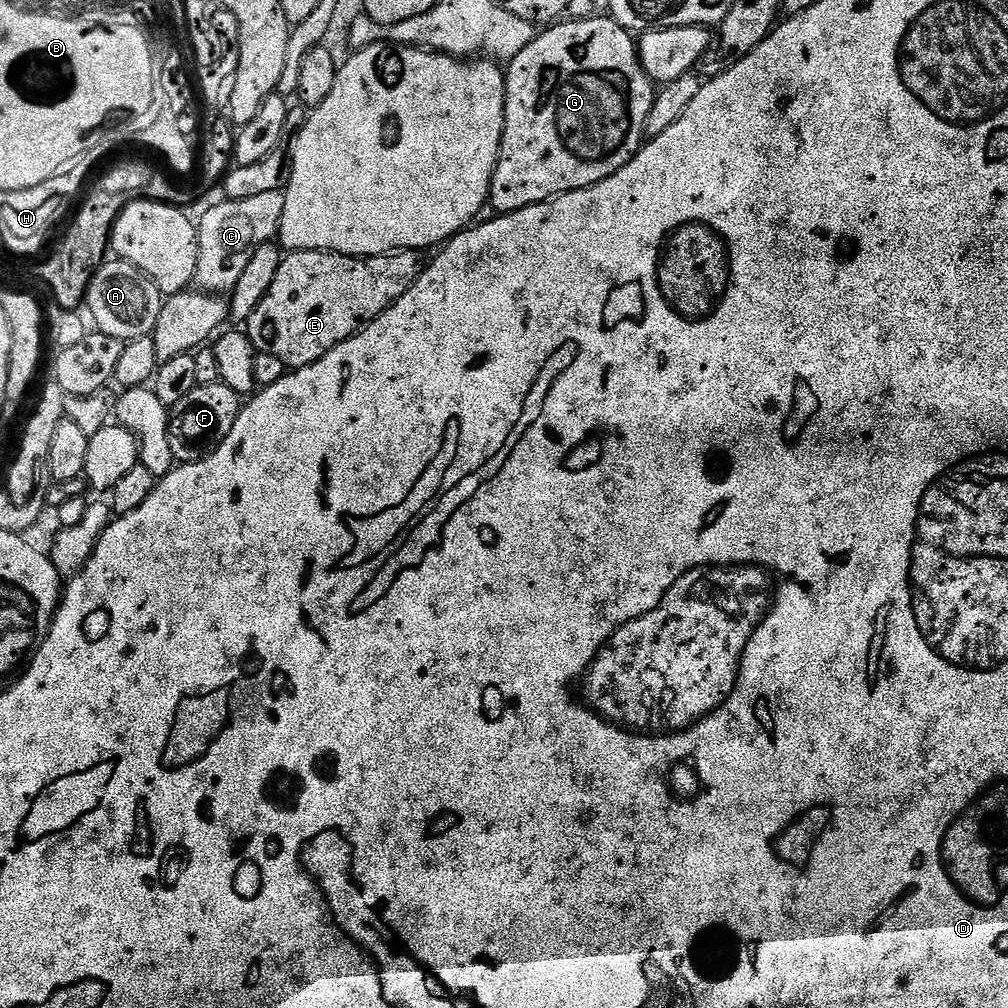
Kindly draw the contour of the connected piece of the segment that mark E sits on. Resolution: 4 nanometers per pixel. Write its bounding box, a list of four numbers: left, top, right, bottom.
[246,250,422,370]

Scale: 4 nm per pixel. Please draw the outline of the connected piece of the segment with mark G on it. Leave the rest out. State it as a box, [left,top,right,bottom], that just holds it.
[491,14,657,214]

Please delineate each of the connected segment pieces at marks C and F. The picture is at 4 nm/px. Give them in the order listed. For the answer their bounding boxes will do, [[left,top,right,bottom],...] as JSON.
[[195,194,284,294],[167,383,242,464]]

